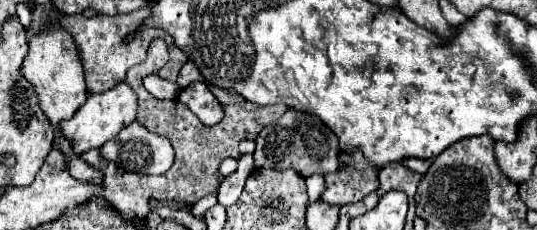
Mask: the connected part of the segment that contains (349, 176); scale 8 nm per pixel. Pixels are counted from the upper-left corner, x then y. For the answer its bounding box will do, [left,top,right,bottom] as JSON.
[319,154,379,206]

